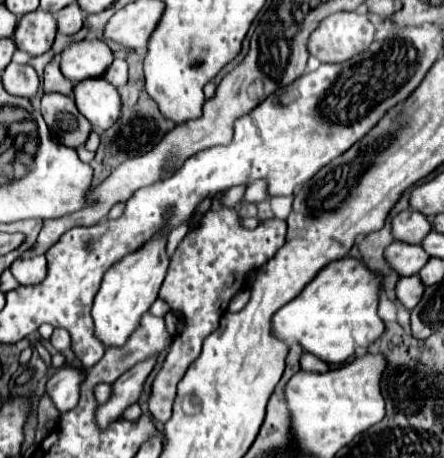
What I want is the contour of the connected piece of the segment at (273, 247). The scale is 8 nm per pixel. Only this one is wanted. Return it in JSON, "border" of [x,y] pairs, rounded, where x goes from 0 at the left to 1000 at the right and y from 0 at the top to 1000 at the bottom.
{"border":[[[489,426],[475,439],[475,456],[457,469],[448,496],[430,500],[385,557],[385,579],[358,635],[358,648],[394,683],[408,683],[417,692],[417,718],[390,736],[385,766],[340,845],[336,897],[345,915],[367,924],[385,910],[399,836],[412,828],[421,801],[448,779],[462,736],[493,714],[498,688],[511,679],[511,666],[525,644],[552,622],[556,596],[601,574],[610,557],[619,557],[624,544],[642,531],[642,483],[588,483],[574,500],[552,500],[543,491],[538,465],[529,456],[507,452],[498,443],[498,430],[502,426]]]}

